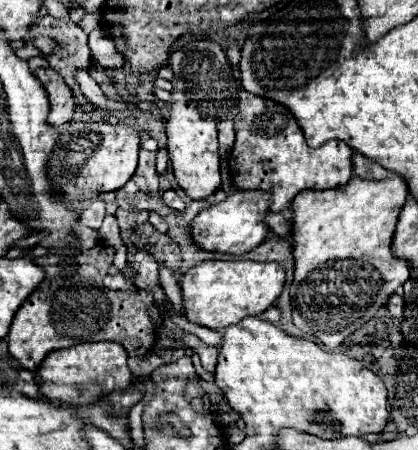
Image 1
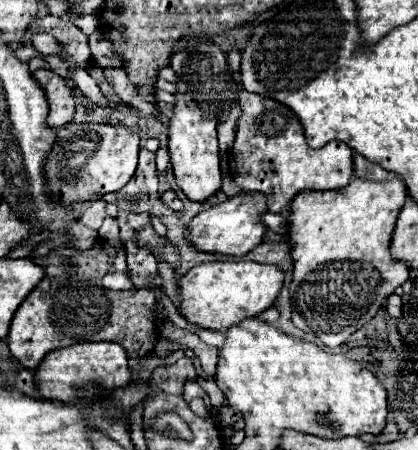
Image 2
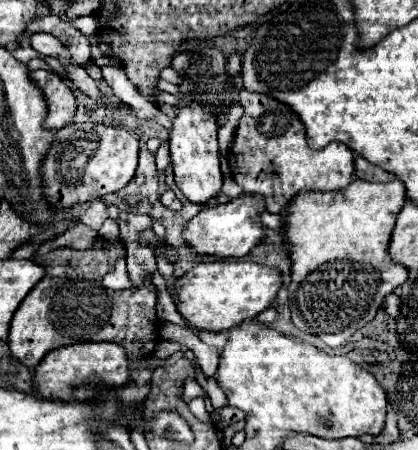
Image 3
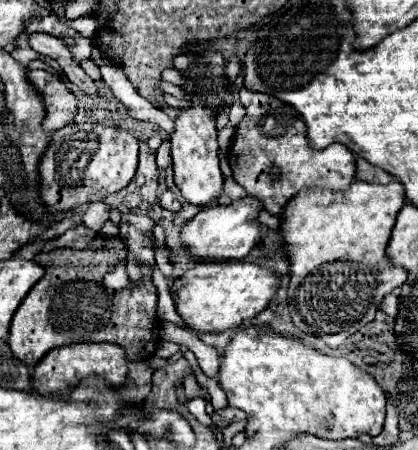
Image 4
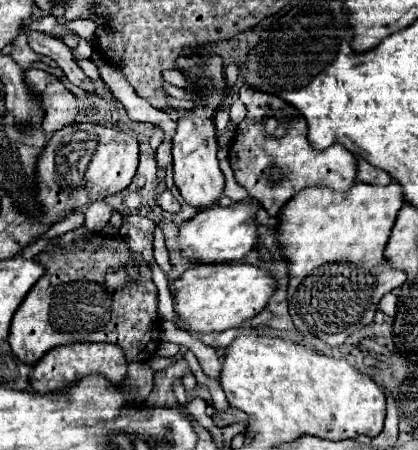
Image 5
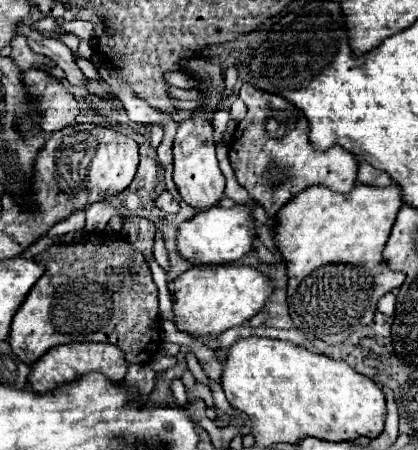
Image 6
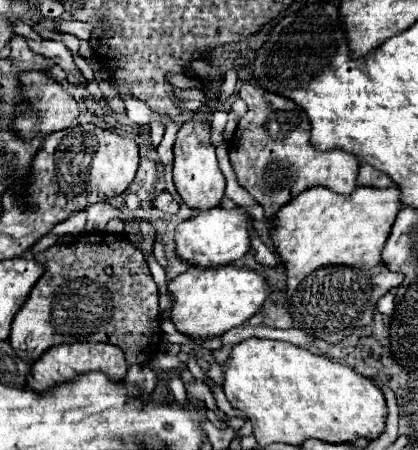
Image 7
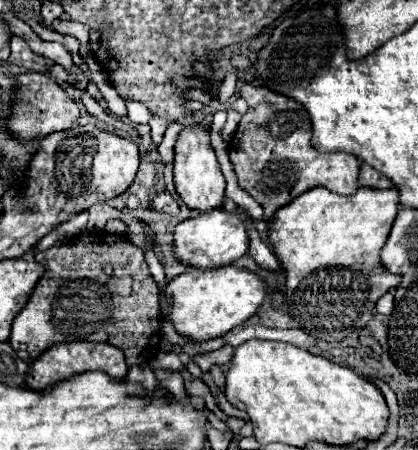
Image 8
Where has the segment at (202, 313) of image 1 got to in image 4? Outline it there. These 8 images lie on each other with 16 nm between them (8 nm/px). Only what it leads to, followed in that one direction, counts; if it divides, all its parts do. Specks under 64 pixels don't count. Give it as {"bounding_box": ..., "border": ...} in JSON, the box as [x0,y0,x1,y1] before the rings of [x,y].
{"bounding_box":[170,262,278,332],"border":[[[198,262],[194,268],[186,270],[182,278],[176,278],[170,290],[184,328],[194,332],[224,332],[228,328],[238,328],[242,322],[262,312],[278,290],[278,278],[272,270],[250,262]]]}

